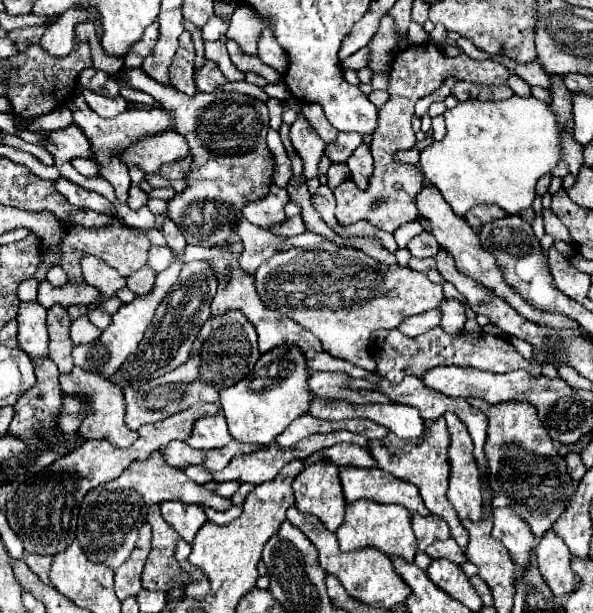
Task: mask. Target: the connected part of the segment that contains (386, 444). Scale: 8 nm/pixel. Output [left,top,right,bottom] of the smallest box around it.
[369,417,467,549]

